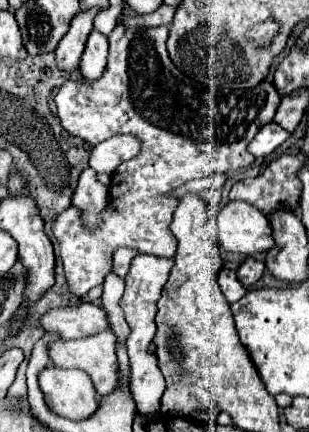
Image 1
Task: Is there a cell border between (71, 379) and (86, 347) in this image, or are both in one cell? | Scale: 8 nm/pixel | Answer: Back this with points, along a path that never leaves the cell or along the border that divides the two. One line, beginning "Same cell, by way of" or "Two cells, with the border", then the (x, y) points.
Two cells, with the border (51, 364), (59, 368), (79, 369), (86, 372), (100, 398)

